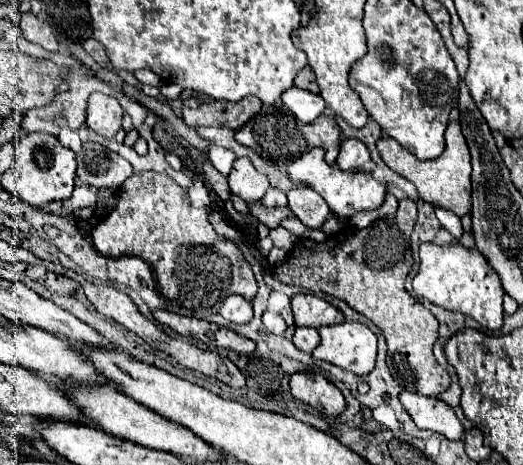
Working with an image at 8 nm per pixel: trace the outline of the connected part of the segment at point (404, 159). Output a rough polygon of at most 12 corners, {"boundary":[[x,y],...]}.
{"boundary":[[458,123],[446,149],[418,161],[382,137],[382,161],[414,183],[422,201],[458,217],[470,211],[470,153]]}

